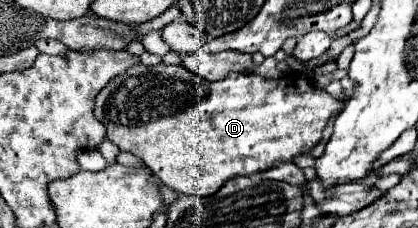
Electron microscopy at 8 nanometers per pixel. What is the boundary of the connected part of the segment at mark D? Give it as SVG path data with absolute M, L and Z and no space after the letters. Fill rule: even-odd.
M134 65L130 67L126 73L120 73L118 77L114 77L114 81L110 81L110 85L106 85L98 95L96 95L96 103L94 103L94 117L106 127L106 137L118 145L120 151L128 151L136 157L140 157L146 167L154 173L154 177L160 179L162 185L174 189L176 193L184 193L184 195L198 195L198 197L208 197L210 193L216 193L230 177L238 177L238 175L254 175L254 173L262 173L282 161L292 161L294 157L308 153L314 145L320 143L322 139L322 131L330 119L330 115L338 109L344 107L344 101L334 99L332 95L328 95L324 89L318 89L310 77L306 75L288 75L282 79L264 79L256 73L230 73L226 79L222 81L204 81L202 77L198 77L196 73L190 73L190 69L182 67L182 65L156 65L156 67L148 67L148 65Z

